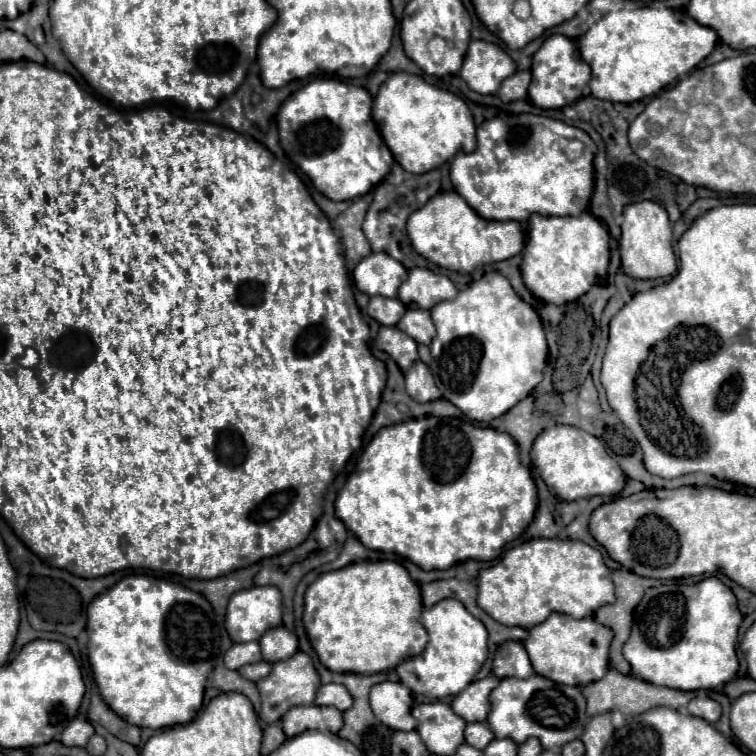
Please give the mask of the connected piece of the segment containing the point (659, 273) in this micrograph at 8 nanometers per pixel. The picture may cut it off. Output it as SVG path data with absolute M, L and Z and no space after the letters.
M640 201L624 209L620 255L622 271L634 279L660 279L676 273L676 257L672 251L672 225L664 207L652 201Z

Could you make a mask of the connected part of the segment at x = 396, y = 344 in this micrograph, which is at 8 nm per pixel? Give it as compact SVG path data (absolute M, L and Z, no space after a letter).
M380 327L376 347L388 353L404 373L412 367L412 361L418 361L416 341L412 341L412 337L402 333L398 327Z

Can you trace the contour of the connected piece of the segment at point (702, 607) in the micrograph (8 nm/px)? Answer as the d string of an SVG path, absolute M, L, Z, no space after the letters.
M708 577L694 585L660 585L648 589L644 599L636 607L632 633L624 645L624 657L632 667L632 675L652 685L680 691L718 689L732 681L738 673L736 639L740 623L742 613L736 607L736 597L718 577Z

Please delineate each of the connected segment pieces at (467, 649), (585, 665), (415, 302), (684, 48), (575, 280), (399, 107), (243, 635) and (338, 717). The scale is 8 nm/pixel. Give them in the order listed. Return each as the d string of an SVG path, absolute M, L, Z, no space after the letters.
M444 599L422 611L422 625L426 627L430 641L422 655L406 659L396 667L400 683L430 699L444 699L460 693L474 679L488 657L488 633L482 621L472 617L460 601Z
M552 613L544 623L534 625L528 633L530 635L524 641L524 647L530 655L534 671L542 677L548 677L550 681L584 687L588 683L602 679L604 673L608 671L612 631L600 625L594 617L572 619L564 613Z
M414 267L408 271L408 279L398 289L398 299L408 309L432 309L436 303L456 297L456 285L440 273Z
M642 7L642 9L620 9L604 15L588 33L578 41L578 49L582 59L592 67L592 77L590 79L590 91L598 99L606 99L612 103L632 103L640 101L644 97L656 95L664 87L680 81L686 77L686 73L696 67L704 57L712 53L716 47L718 35L714 29L708 29L692 17L688 17L686 11L682 9L656 9L656 7Z
M582 213L578 217L542 217L528 219L528 241L522 255L524 285L544 303L564 305L572 303L588 289L606 277L610 263L610 235L608 229L592 217Z
M392 73L374 99L372 119L394 159L408 173L428 173L456 153L472 153L476 149L476 125L468 105L454 93L430 85L418 75Z
M250 587L230 597L226 611L226 629L234 643L258 641L268 629L282 623L282 595L276 587Z
M300 705L300 707L292 707L282 717L280 723L282 723L286 737L294 737L308 729L338 733L342 727L342 713L334 707L318 707L318 705L304 707L304 705Z

